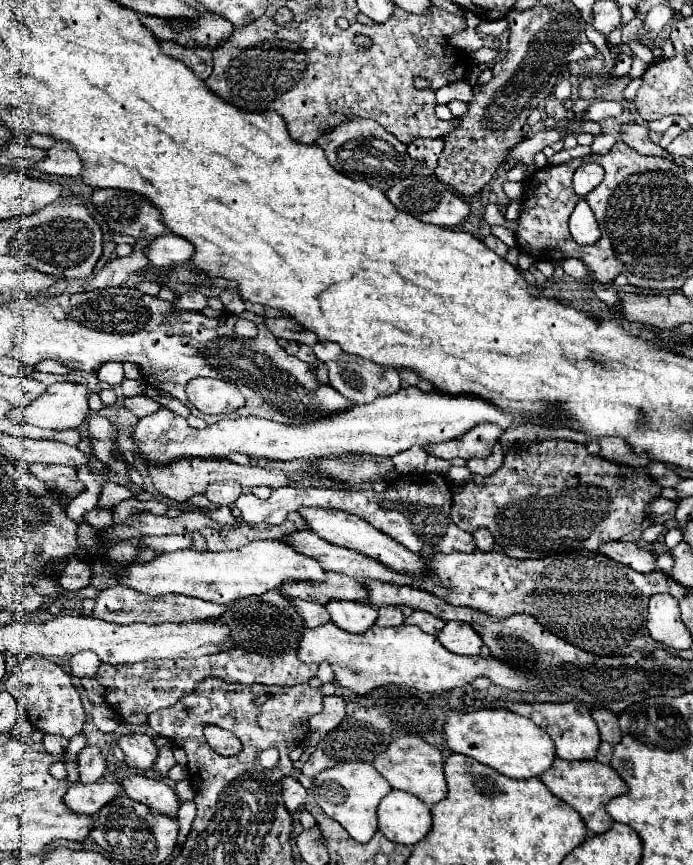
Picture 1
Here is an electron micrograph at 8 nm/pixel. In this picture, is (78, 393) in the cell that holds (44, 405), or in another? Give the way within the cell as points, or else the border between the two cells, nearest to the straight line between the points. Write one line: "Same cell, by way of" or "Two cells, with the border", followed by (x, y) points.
Same cell, by way of (62, 399)

